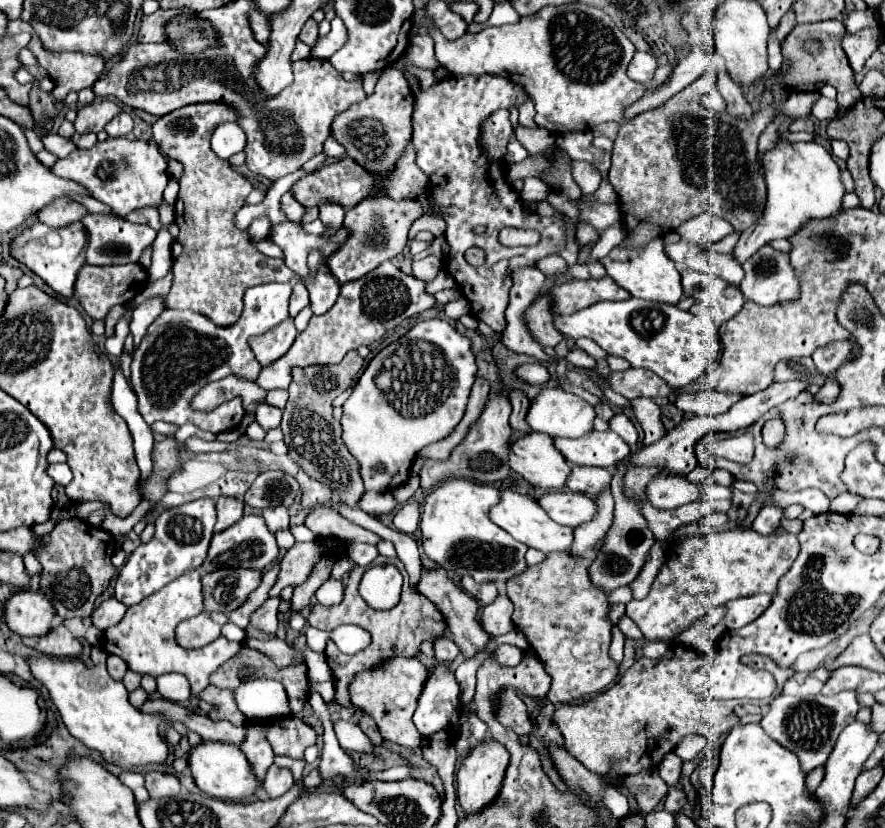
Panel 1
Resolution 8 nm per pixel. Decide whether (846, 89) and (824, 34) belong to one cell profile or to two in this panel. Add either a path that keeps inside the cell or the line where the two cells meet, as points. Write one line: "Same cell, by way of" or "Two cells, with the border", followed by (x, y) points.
Same cell, by way of (842, 75)

